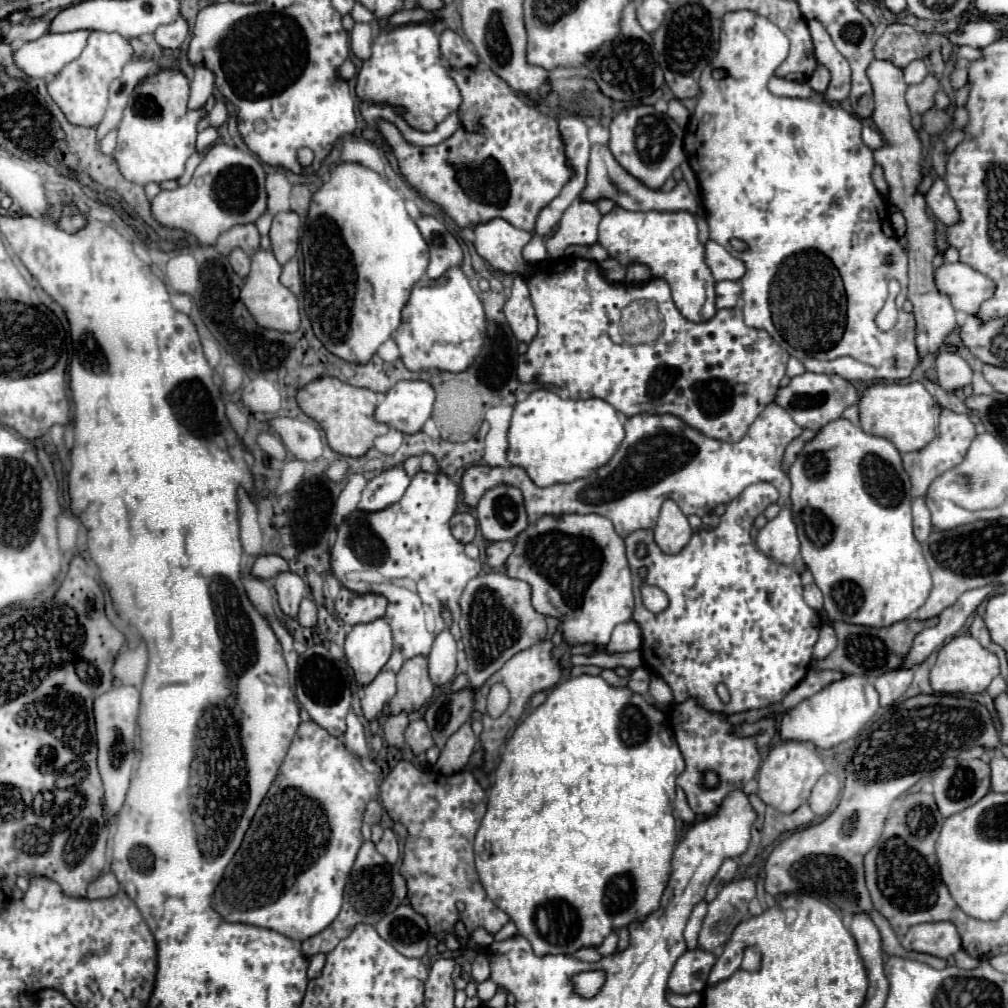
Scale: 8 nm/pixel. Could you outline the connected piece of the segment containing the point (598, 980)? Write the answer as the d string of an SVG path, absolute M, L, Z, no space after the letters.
M586 971L586 973L574 975L572 981L580 995L594 997L600 991L600 987L604 985L604 973L602 971Z

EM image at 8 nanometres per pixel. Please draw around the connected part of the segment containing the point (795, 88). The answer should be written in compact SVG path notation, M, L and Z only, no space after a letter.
M774 77L770 79L770 91L780 97L802 97L802 99L816 97L808 83L774 83Z

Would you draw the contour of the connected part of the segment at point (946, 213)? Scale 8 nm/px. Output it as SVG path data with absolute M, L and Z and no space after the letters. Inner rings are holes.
M940 177L934 179L930 191L926 193L926 203L944 225L952 225L958 221L958 209L954 205L954 199L948 195L948 187L944 179Z

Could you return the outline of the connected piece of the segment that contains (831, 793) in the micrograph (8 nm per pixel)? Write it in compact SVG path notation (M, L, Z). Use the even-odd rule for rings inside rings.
M832 773L822 775L822 777L818 779L818 783L814 785L814 789L812 789L812 793L810 793L810 799L808 799L812 811L814 811L816 815L826 815L826 813L832 809L836 797L838 797L838 791L840 791L838 777L832 775Z

